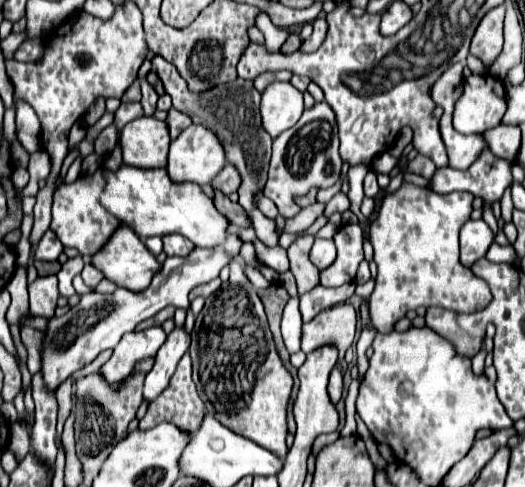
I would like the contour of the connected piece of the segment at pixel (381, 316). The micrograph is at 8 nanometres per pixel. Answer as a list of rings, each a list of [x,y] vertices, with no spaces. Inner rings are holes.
[[[403,183],[383,199],[369,233],[373,259],[379,269],[369,305],[371,321],[379,333],[393,331],[393,325],[417,307],[437,305],[459,313],[473,313],[491,303],[493,295],[487,281],[473,275],[473,271],[459,261],[459,229],[471,211],[471,193],[439,195],[411,183]]]

